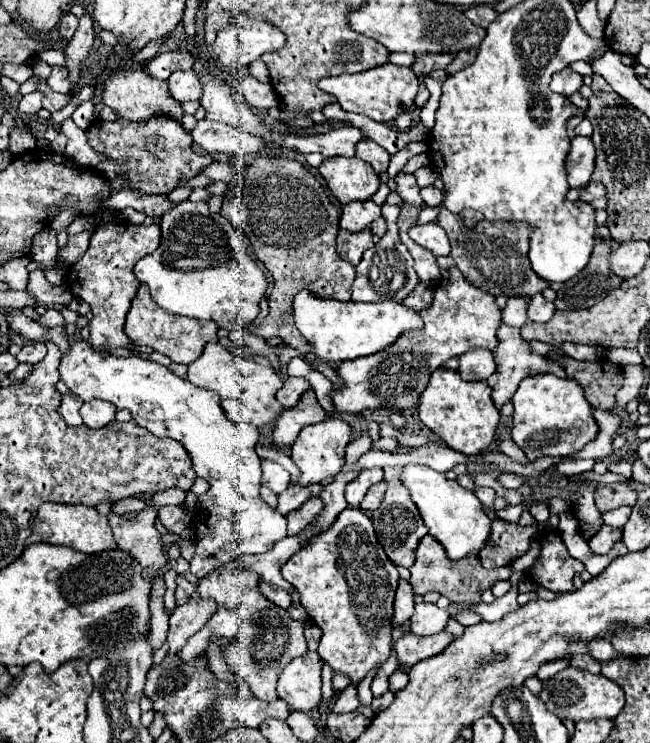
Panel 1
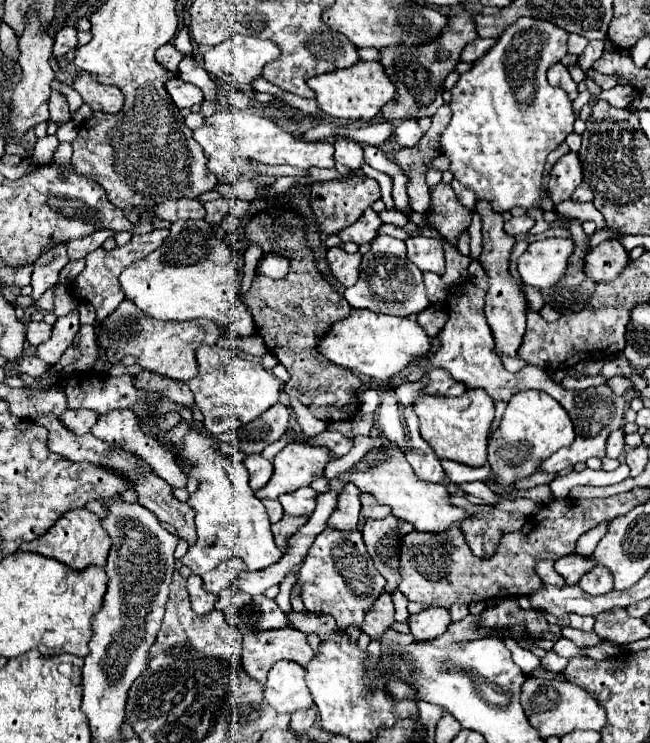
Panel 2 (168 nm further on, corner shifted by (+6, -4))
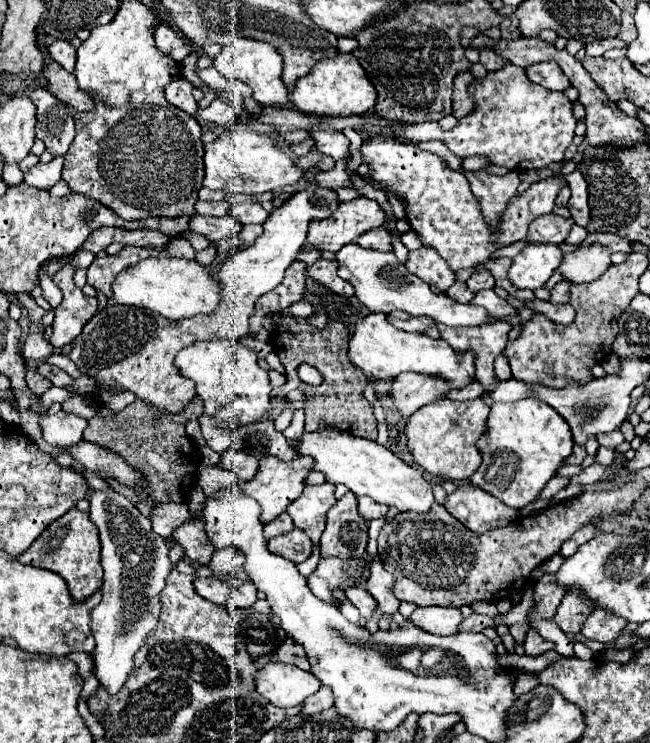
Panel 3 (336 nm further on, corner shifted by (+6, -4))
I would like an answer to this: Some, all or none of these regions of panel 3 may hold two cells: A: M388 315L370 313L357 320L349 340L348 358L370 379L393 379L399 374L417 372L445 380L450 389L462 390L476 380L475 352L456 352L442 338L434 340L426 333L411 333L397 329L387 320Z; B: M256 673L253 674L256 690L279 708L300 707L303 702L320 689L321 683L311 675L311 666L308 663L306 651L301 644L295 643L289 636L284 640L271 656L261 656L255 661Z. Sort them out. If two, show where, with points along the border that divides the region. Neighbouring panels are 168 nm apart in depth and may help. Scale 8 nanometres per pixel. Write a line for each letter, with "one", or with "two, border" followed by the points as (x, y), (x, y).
A: one
B: two, border (257, 668), (270, 661), (279, 661), (281, 663), (289, 663), (310, 673)

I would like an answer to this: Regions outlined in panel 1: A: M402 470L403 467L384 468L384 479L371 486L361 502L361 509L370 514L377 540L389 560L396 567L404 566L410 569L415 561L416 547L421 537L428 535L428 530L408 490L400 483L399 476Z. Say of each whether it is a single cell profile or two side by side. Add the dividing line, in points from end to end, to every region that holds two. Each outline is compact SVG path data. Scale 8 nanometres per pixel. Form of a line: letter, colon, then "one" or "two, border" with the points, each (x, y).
A: two, border (384, 479), (386, 488), (383, 498), (379, 506), (369, 513)

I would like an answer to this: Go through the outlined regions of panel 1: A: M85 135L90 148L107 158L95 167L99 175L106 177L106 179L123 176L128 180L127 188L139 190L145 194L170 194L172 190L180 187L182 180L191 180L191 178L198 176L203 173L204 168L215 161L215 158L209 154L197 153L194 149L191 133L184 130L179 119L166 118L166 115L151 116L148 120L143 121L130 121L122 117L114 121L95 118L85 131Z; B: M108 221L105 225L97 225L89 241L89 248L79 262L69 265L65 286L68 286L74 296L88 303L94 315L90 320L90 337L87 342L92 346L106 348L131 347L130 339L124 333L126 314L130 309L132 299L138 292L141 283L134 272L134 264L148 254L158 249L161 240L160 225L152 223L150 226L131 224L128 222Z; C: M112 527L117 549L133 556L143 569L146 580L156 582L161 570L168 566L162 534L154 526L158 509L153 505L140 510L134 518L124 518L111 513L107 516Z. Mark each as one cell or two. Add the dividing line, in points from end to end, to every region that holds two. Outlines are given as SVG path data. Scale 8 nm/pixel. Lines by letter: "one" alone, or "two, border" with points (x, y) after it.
A: one
B: one
C: one

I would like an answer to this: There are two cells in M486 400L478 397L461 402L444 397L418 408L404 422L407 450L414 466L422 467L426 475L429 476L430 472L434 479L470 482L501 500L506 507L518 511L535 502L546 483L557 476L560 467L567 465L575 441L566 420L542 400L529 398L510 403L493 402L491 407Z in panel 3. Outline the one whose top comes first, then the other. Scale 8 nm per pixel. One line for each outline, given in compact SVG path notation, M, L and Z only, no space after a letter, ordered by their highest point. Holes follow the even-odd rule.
M444 397L418 408L411 414L404 422L404 429L407 450L414 460L414 466L422 467L428 476L429 472L434 474L434 479L469 482L482 462L476 442L485 432L486 419L490 413L486 400L478 397L461 402Z
M529 398L510 403L493 402L486 419L485 432L479 436L476 442L476 448L479 450L482 462L469 482L501 500L502 503L506 504L506 507L518 511L531 502L535 502L544 490L546 483L557 476L560 467L567 465L567 459L571 455L574 442L566 420L562 419L562 416L559 416L554 408L542 400Z

